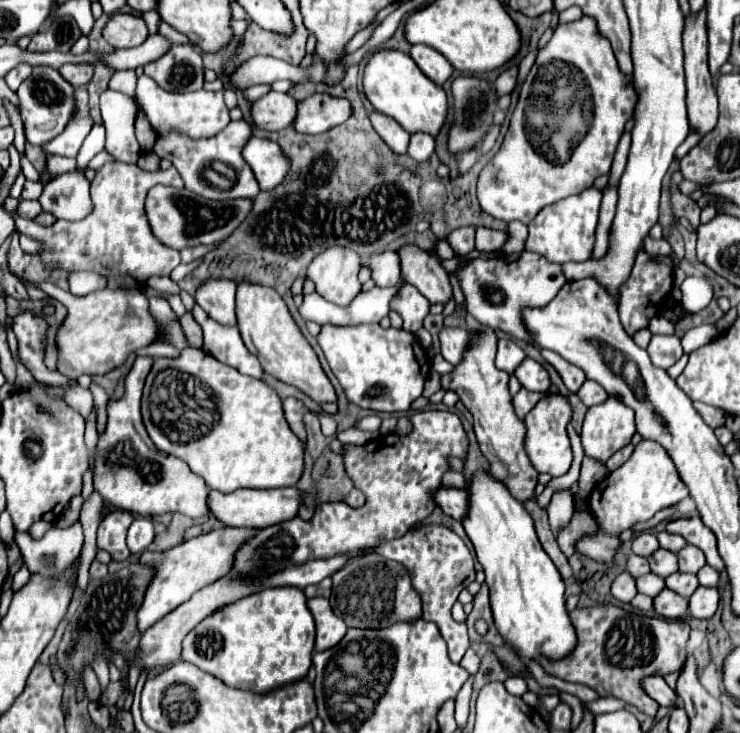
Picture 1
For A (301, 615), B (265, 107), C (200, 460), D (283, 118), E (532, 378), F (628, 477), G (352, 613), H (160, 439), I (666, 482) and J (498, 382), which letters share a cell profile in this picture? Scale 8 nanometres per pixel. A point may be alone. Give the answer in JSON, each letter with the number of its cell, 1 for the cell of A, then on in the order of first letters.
{"A":1,"B":2,"C":3,"D":2,"E":4,"F":5,"G":6,"H":3,"I":5,"J":7}

